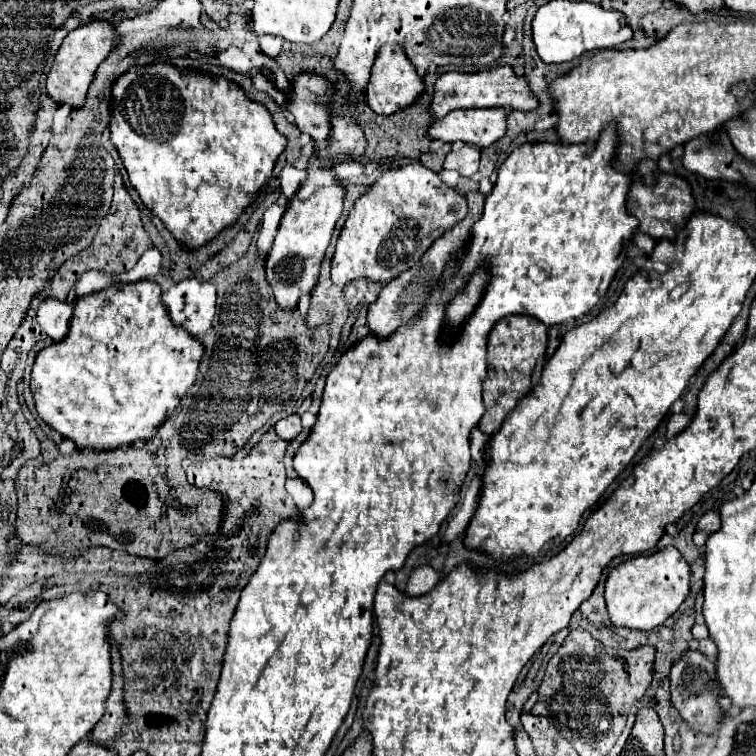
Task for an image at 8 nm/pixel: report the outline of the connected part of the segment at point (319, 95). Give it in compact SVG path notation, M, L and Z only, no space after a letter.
M298 75L292 97L288 101L288 113L294 117L296 127L302 133L308 133L318 145L324 145L328 139L328 99L330 87L322 77L316 75Z

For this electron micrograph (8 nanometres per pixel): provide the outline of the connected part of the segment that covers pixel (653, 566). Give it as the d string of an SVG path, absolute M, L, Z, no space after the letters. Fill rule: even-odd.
M664 547L650 555L638 555L612 567L606 579L606 607L614 627L652 631L662 625L690 593L690 565L676 547Z

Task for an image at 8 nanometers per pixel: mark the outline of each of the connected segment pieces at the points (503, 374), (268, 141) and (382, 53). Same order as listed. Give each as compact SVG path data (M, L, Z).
M508 315L492 327L488 335L488 375L482 381L486 413L478 425L484 433L496 433L502 427L506 415L518 405L522 397L530 393L532 371L538 359L544 357L546 343L546 325L530 315Z
M160 63L160 65L144 65L144 67L130 67L126 73L122 73L112 87L112 119L110 119L110 141L114 143L126 171L130 177L132 187L138 191L140 199L144 201L144 205L162 219L162 223L166 225L166 229L186 247L190 249L198 249L204 243L212 241L224 227L230 227L238 215L256 199L254 193L260 191L260 187L270 179L274 163L278 159L278 155L286 149L286 137L280 135L274 127L272 115L270 111L256 103L250 101L244 93L244 89L240 85L236 85L234 81L230 81L228 77L220 77L220 75L212 75L212 73L198 73L198 71L188 71L188 69L178 69L170 63Z
M396 43L384 45L378 51L378 57L376 57L374 67L372 67L370 83L368 83L368 89L366 89L368 107L378 115L394 115L394 113L414 105L420 99L420 95L424 95L424 91L426 91L426 85L418 77L416 69L408 61L408 57L404 55L402 47L396 47Z

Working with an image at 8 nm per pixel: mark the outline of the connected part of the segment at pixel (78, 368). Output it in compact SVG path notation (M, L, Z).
M134 281L120 287L110 285L76 299L70 331L64 341L38 353L32 367L36 411L44 423L66 439L72 439L80 449L92 447L96 451L108 451L138 439L152 439L160 423L174 413L184 393L194 385L202 355L204 345L170 319L158 283Z

